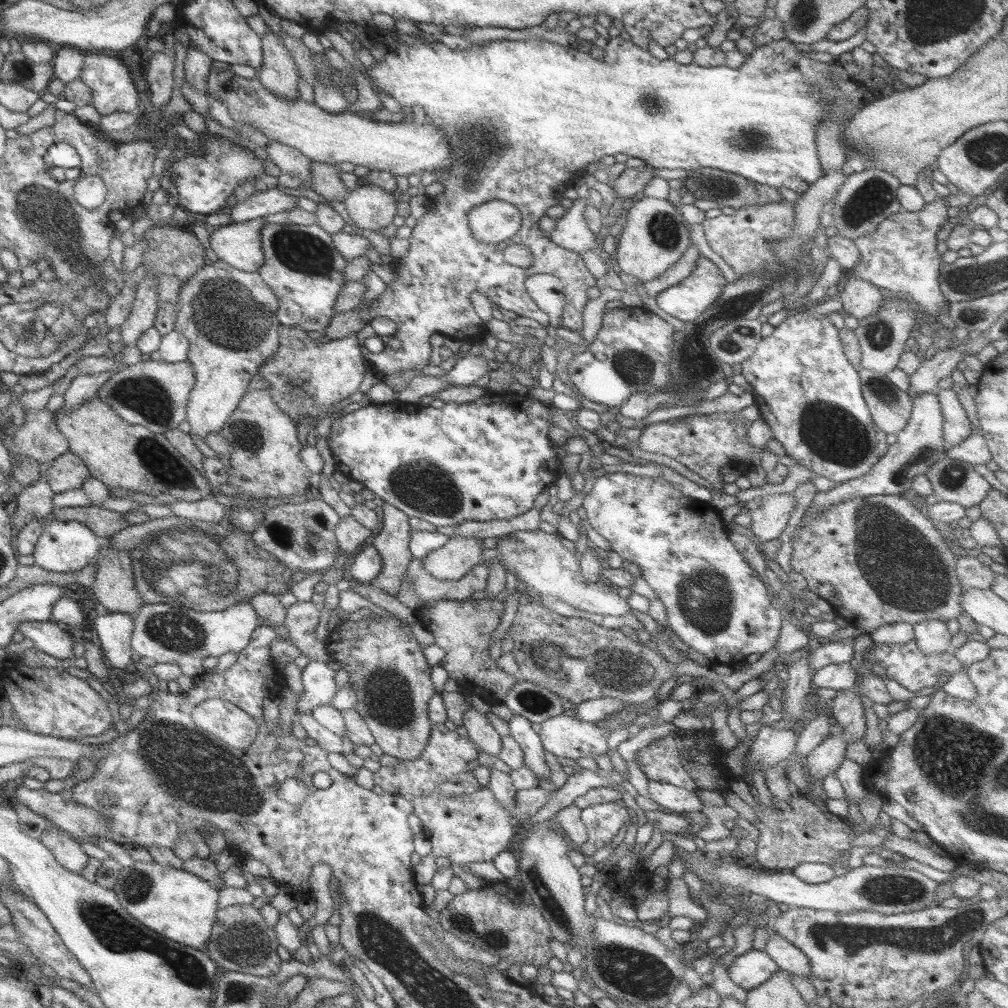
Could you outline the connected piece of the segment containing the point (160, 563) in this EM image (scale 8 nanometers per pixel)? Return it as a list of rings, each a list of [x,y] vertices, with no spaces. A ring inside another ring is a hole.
[[[195,526],[169,528],[167,531],[153,532],[152,536],[142,540],[128,554],[134,568],[136,589],[144,604],[168,604],[197,612],[219,612],[240,602],[250,602],[250,598],[262,592],[278,596],[288,593],[292,586],[292,572],[266,550],[256,547],[250,532],[238,529],[218,538]]]

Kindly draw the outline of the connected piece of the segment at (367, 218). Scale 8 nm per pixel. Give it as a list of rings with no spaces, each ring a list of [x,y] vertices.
[[[363,183],[362,187],[358,185],[349,191],[344,200],[348,215],[356,227],[377,232],[392,225],[397,216],[398,203],[392,193]]]

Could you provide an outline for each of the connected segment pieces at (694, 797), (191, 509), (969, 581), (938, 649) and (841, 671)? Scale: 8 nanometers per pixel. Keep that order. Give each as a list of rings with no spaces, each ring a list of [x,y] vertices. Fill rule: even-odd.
[[[649,781],[647,796],[650,800],[654,800],[665,813],[684,815],[693,810],[702,810],[700,797],[696,792],[665,782]]]
[[[213,496],[200,499],[196,502],[177,501],[168,505],[175,517],[200,520],[208,524],[218,524],[225,515],[226,509]]]
[[[975,555],[957,558],[956,575],[963,590],[968,590],[968,588],[992,589],[994,578],[996,578],[989,566],[982,564]]]
[[[926,620],[913,626],[913,640],[917,647],[926,654],[946,653],[952,635],[946,622]]]
[[[850,662],[827,664],[813,674],[814,689],[828,688],[836,691],[848,691],[857,682],[857,672],[854,669]]]

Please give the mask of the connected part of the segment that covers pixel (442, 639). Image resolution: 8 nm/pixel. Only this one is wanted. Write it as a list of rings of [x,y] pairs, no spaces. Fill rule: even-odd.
[[[495,599],[436,600],[422,602],[415,611],[418,622],[434,636],[434,644],[446,652],[439,665],[448,671],[449,677],[456,681],[460,689],[491,705],[502,703],[510,688],[519,681],[517,677],[504,672],[489,653],[492,632],[501,622],[504,607],[503,602]]]

